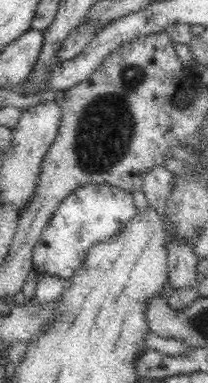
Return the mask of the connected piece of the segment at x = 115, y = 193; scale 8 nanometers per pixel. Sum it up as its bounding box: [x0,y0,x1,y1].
[32,183,138,280]

